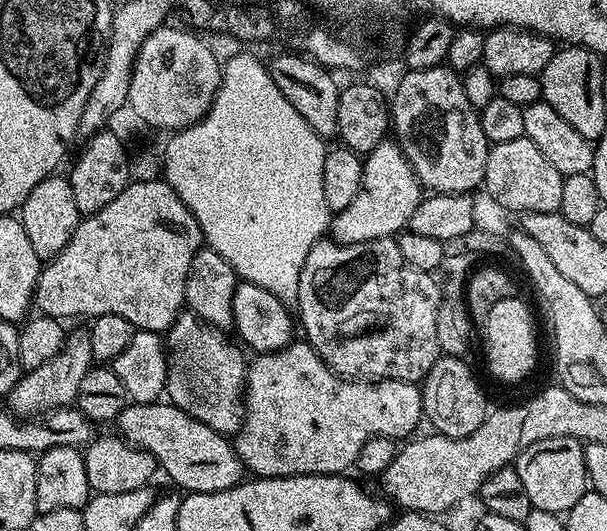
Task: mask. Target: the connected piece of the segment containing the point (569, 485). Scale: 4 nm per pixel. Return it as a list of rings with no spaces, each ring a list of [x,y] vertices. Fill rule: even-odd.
[[[555,437],[530,443],[516,457],[514,468],[533,509],[557,515],[571,514],[574,503],[589,492],[584,445],[573,437]]]

